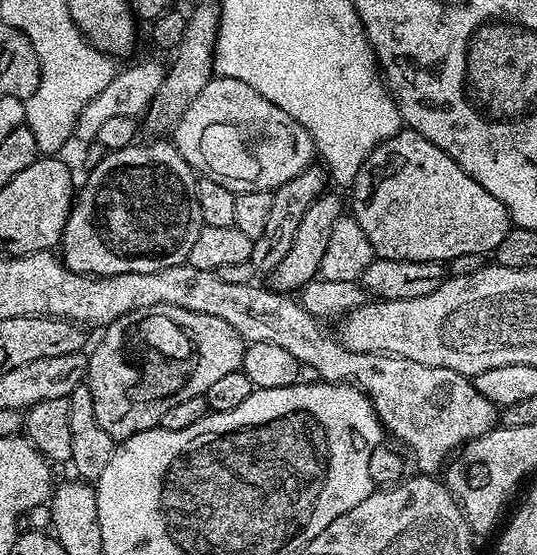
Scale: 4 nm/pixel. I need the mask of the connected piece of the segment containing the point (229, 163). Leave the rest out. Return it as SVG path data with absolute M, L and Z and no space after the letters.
M232 77L208 81L173 130L172 142L193 171L235 193L275 191L316 159L314 138L307 127L288 117L280 105L272 105L268 97L260 97L252 85Z

